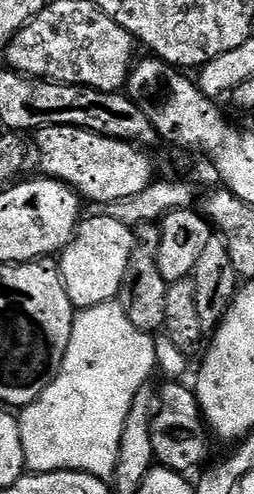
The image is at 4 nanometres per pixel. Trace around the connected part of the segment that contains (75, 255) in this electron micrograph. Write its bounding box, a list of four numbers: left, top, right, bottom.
[59,219,134,311]

